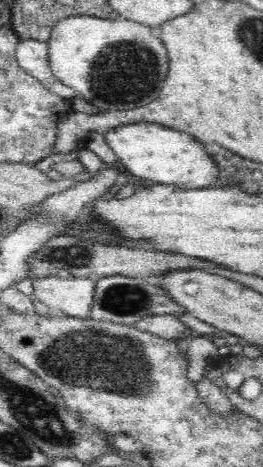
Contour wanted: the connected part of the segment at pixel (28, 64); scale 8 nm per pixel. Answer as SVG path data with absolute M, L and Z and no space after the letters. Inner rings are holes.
M21 40L18 42L18 48L16 48L16 58L26 72L37 78L42 85L58 96L65 99L74 99L75 96L79 96L76 89L65 85L54 75L50 66L48 42Z

